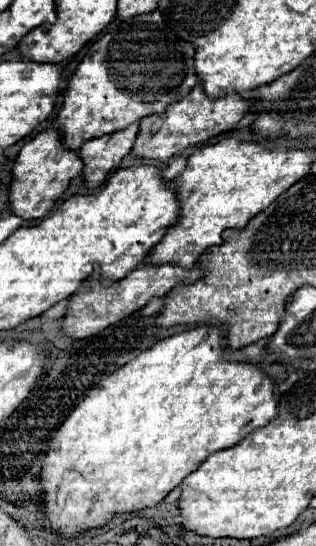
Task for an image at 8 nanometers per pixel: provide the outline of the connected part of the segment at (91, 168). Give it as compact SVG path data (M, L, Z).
M129 125L125 129L119 129L107 137L97 137L79 149L79 157L83 161L83 183L87 189L97 189L105 183L111 171L121 163L125 155L129 155L135 137L137 137L139 125Z

